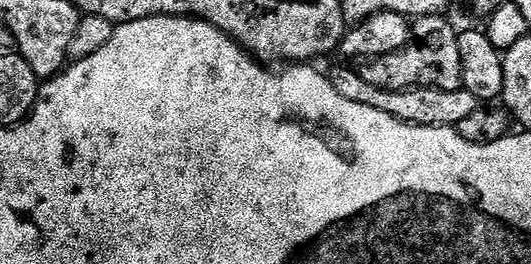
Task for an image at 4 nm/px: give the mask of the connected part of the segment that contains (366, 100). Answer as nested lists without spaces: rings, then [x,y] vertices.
[[[337,67],[331,71],[333,87],[347,101],[359,101],[359,105],[371,105],[371,109],[379,109],[379,113],[387,113],[404,123],[414,123],[420,127],[457,127],[459,121],[463,121],[475,113],[479,101],[475,93],[467,93],[465,87],[454,91],[444,91],[434,87],[413,87],[410,91],[384,91],[375,89],[375,85],[367,85],[356,70],[348,71],[345,67]]]

